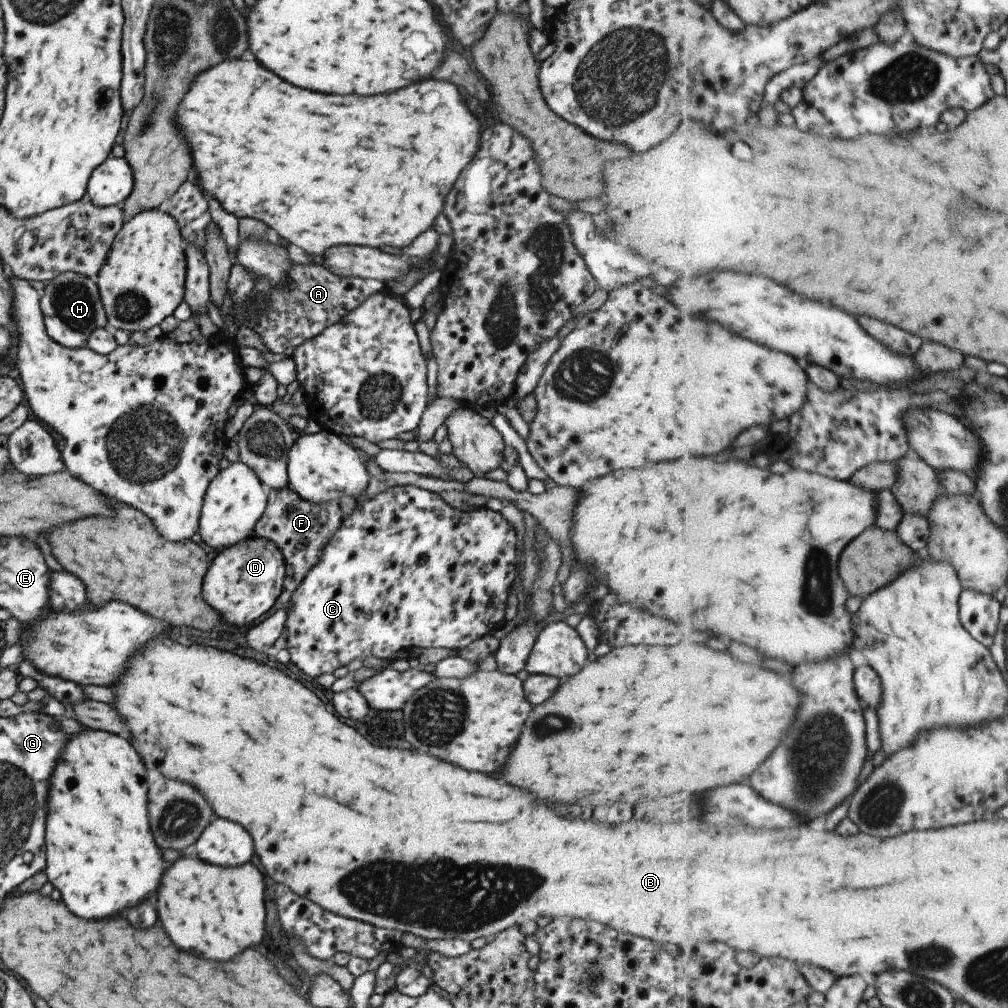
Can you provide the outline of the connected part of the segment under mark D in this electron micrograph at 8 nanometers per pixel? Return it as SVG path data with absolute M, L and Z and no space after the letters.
M253 535L221 549L202 578L201 596L231 626L249 626L267 611L282 591L284 558L270 540Z

